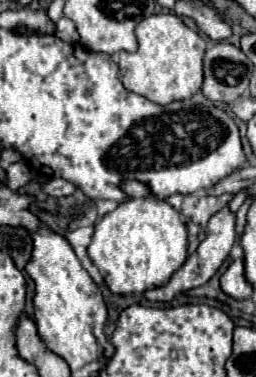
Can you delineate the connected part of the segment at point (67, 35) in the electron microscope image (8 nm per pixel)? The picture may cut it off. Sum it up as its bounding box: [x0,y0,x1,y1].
[55,18,80,44]

